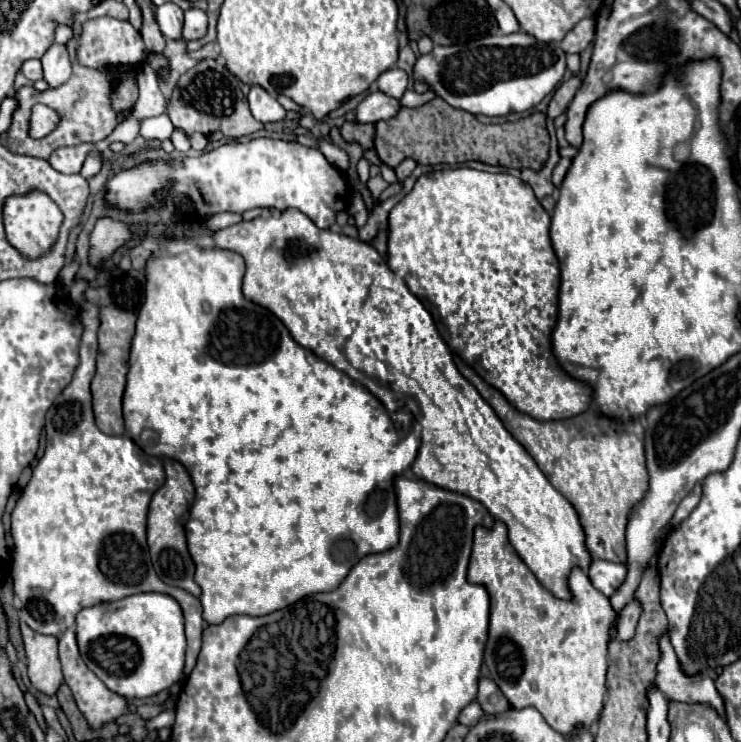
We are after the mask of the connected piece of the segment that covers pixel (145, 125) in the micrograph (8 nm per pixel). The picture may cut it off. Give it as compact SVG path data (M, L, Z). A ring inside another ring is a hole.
M163 113L163 115L159 115L159 117L145 119L145 121L141 123L139 135L145 137L145 139L161 139L161 141L165 141L165 139L171 137L173 129L175 129L175 127L173 127L169 115Z

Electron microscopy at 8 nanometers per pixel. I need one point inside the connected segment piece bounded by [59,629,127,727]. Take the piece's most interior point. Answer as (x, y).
(99, 705)

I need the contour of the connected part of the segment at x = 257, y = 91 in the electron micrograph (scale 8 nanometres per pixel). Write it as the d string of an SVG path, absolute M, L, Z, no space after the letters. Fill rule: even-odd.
M253 85L251 91L249 91L249 95L247 95L247 99L249 99L251 113L253 113L253 117L257 121L269 123L269 121L281 121L281 119L285 119L285 109L263 87Z

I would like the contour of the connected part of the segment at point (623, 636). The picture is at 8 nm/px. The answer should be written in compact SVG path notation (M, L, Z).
M633 599L623 611L621 611L621 617L619 617L619 623L617 623L617 639L619 641L627 641L635 635L635 627L637 627L637 619L641 615L641 603L637 599Z

